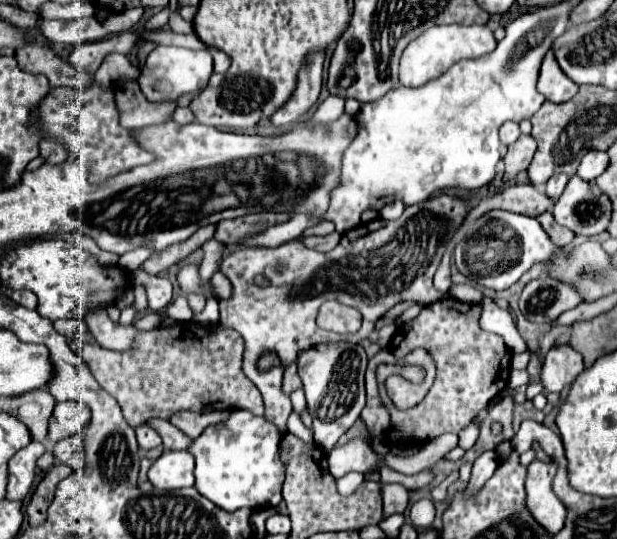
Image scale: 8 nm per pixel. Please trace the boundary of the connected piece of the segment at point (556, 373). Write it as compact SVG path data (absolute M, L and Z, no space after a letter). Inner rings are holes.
M569 344L553 346L543 364L541 382L547 392L561 392L583 372L583 356Z

